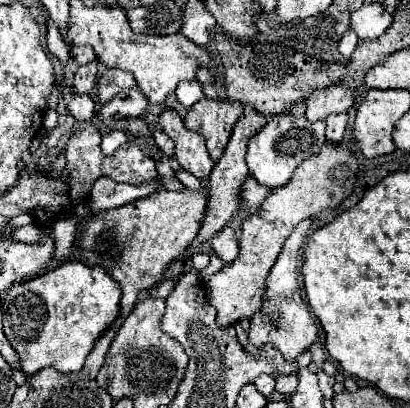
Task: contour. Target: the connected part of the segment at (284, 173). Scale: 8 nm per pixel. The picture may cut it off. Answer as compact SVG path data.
M280 114L268 120L268 124L248 142L246 150L246 164L250 168L250 174L266 188L276 190L280 186L286 186L294 174L294 170L304 162L304 158L310 158L312 154L318 154L322 144L326 142L324 136L324 122L308 122L306 118L294 118L292 114Z

